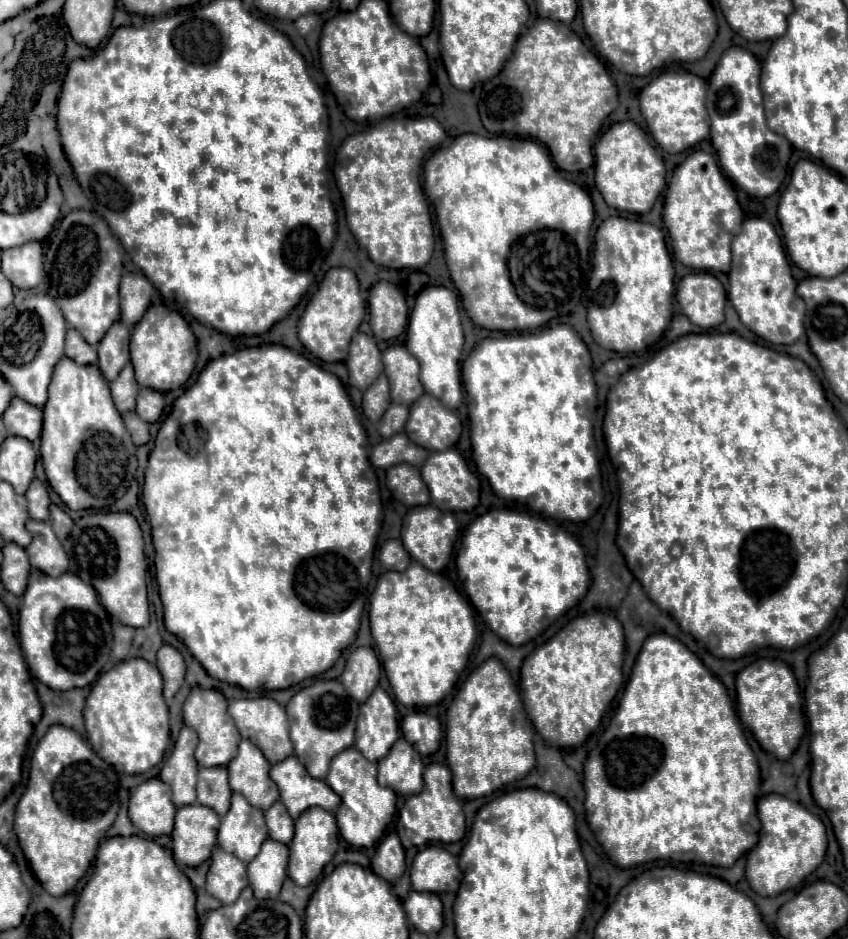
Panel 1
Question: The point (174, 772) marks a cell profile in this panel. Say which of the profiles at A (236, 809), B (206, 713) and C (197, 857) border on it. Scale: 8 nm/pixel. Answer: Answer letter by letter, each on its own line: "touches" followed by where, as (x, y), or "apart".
A: apart
B: touches (196, 744)
C: touches (186, 804)

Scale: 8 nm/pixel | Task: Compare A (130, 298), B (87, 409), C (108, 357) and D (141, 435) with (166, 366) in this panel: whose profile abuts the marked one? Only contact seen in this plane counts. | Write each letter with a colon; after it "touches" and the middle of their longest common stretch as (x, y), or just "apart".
A: touches (142, 316)
B: apart
C: touches (128, 346)
D: apart

